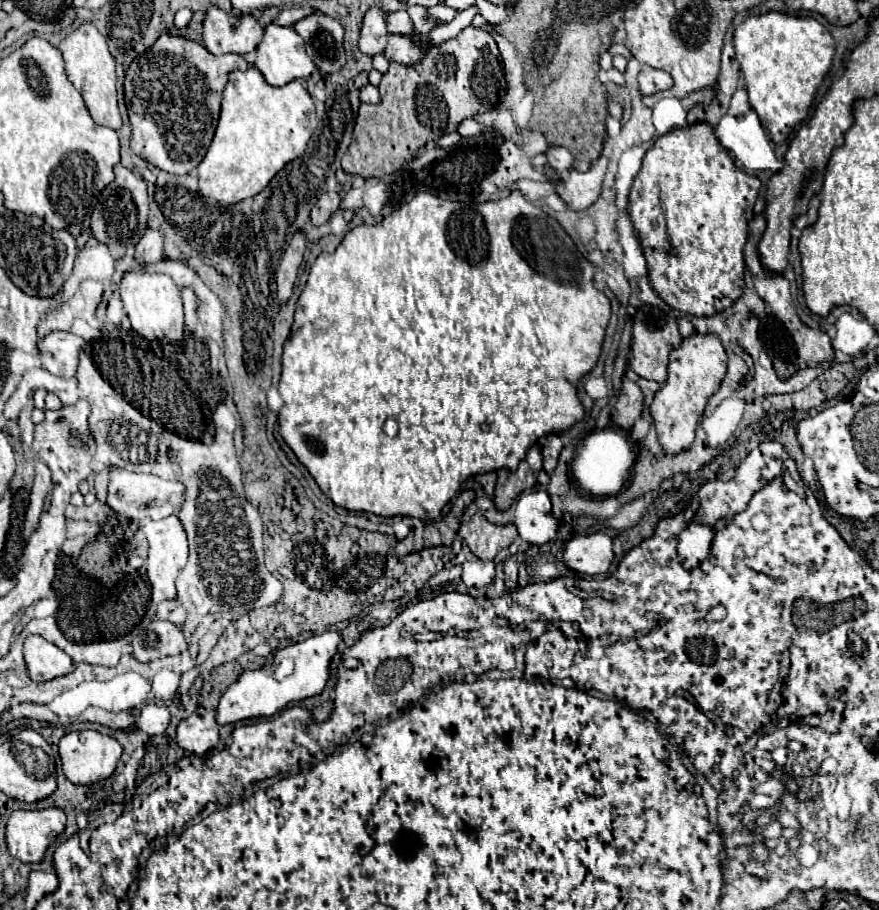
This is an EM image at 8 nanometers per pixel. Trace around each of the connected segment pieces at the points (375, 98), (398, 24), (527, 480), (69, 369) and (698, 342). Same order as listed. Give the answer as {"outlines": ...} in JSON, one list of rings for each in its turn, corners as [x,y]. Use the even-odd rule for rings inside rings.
{"outlines":[[[[365,85],[363,89],[361,89],[361,101],[363,103],[373,103],[373,105],[377,105],[381,99],[379,99],[379,91],[377,91],[377,87],[373,87],[373,85]]],[[[405,9],[387,13],[387,21],[385,23],[387,23],[387,31],[389,33],[411,33],[413,31],[411,19],[409,19],[409,15],[407,15]]],[[[533,445],[527,451],[525,461],[519,463],[517,471],[505,471],[505,469],[497,471],[497,485],[495,485],[493,501],[499,511],[509,509],[509,505],[519,493],[523,493],[525,489],[531,489],[537,483],[537,475],[543,469],[541,463],[543,463],[541,449]]],[[[53,331],[41,339],[39,351],[43,367],[57,377],[71,379],[79,365],[79,353],[85,347],[85,339],[65,331]]],[[[693,333],[691,337],[683,339],[679,349],[671,351],[669,377],[665,385],[655,393],[649,405],[649,413],[653,417],[659,443],[667,455],[677,455],[691,447],[707,399],[719,389],[725,371],[727,371],[727,355],[717,335]]]]}

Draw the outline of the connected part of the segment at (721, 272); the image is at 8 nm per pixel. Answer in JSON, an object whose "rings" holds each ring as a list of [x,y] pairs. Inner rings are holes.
{"rings":[[[707,123],[661,135],[633,179],[627,213],[647,259],[653,291],[681,313],[709,317],[743,293],[743,245],[761,181],[737,169]],[[661,213],[667,227],[661,227]]]}

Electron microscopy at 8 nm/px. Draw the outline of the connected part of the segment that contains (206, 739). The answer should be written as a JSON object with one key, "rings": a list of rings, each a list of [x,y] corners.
{"rings":[[[197,707],[197,711],[177,725],[177,745],[189,753],[205,755],[219,743],[219,725],[215,711]]]}

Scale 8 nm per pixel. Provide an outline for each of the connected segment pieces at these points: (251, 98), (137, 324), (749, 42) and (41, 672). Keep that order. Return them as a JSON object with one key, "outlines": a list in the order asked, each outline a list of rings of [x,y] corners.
{"outlines":[[[[251,67],[251,71],[233,71],[229,75],[229,83],[223,93],[221,103],[221,117],[217,123],[215,137],[199,163],[199,191],[203,197],[211,197],[221,205],[235,205],[247,197],[255,197],[261,193],[267,183],[293,159],[305,153],[307,141],[315,131],[317,117],[315,117],[315,103],[307,93],[301,81],[291,81],[283,87],[271,87],[261,71]]],[[[133,271],[127,273],[121,281],[121,299],[133,329],[147,341],[169,341],[181,343],[185,335],[183,323],[183,303],[181,291],[173,283],[171,277],[161,273],[147,273],[147,271]]],[[[765,13],[747,17],[733,35],[735,59],[747,83],[751,109],[759,115],[763,127],[775,145],[781,145],[789,133],[809,115],[817,87],[831,69],[835,41],[831,33],[813,17],[793,17],[783,13]]],[[[29,635],[25,639],[25,663],[29,677],[35,683],[63,677],[75,669],[67,653],[63,653],[59,647],[39,635]]]]}

